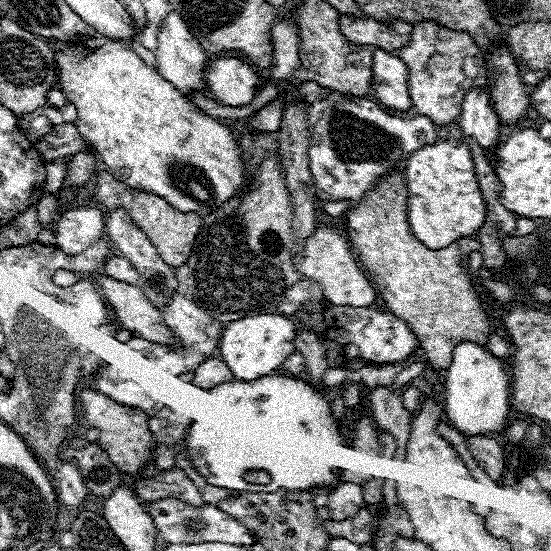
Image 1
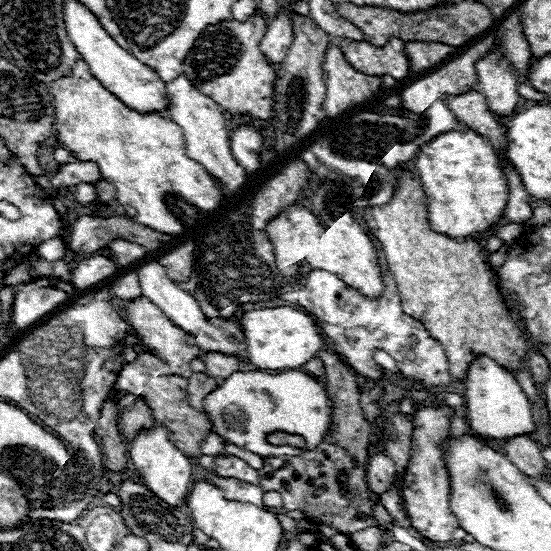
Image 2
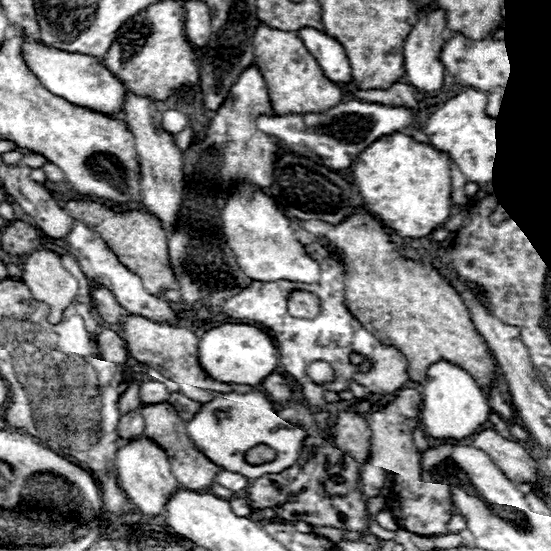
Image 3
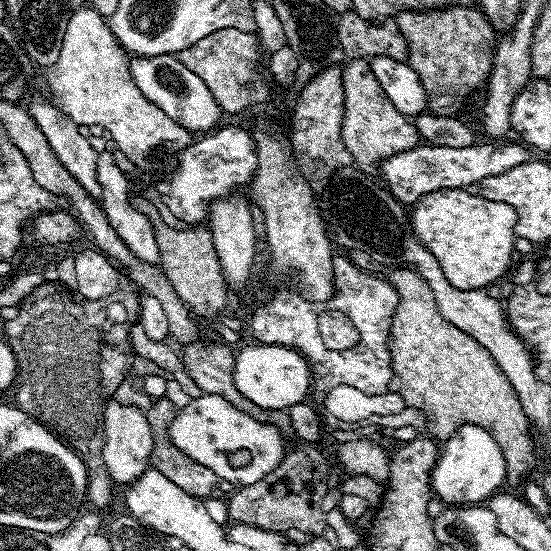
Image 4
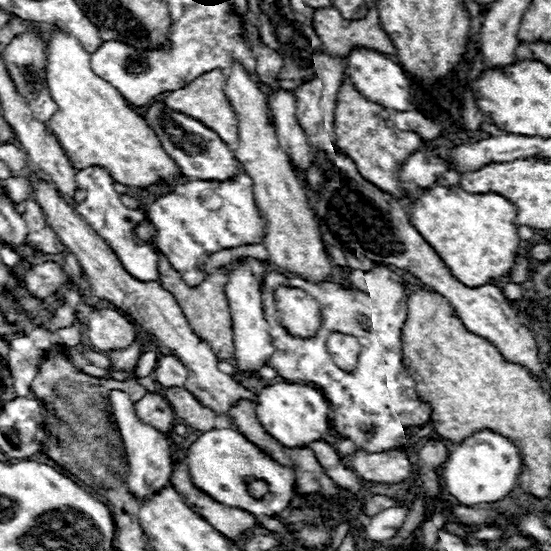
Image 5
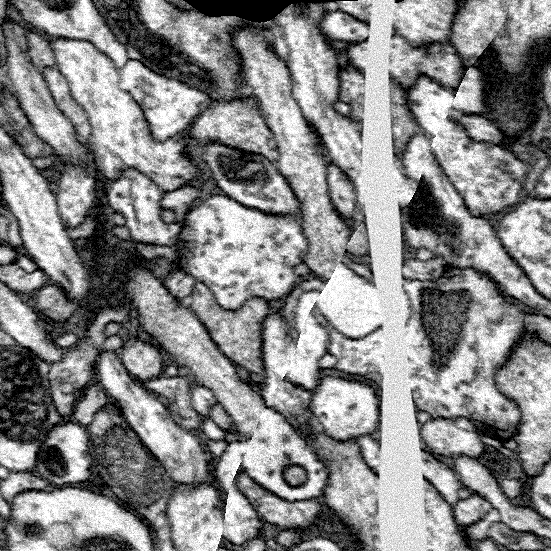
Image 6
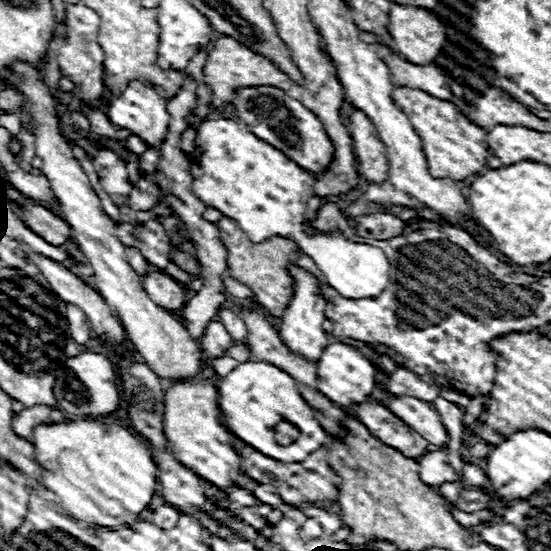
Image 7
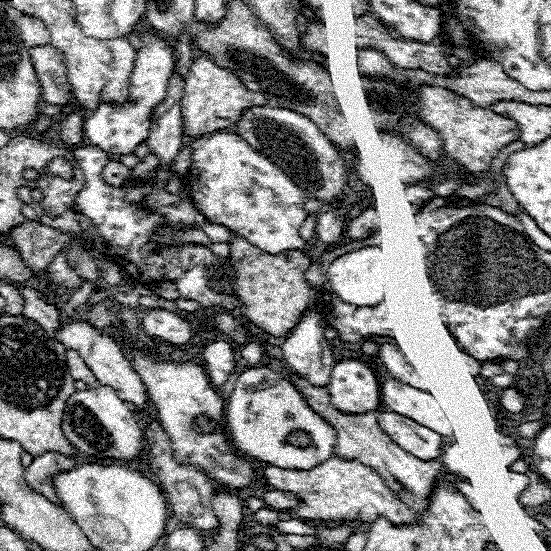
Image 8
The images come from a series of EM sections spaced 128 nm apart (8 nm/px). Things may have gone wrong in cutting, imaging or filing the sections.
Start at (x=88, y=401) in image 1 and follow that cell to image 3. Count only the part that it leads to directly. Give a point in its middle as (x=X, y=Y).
(x=192, y=468)

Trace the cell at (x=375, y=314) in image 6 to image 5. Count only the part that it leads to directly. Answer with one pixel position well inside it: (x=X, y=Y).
(x=301, y=314)

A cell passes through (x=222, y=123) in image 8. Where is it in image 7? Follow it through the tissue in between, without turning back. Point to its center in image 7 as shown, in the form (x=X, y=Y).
(x=231, y=66)

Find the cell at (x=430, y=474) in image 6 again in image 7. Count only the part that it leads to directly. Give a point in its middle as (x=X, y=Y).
(x=390, y=431)

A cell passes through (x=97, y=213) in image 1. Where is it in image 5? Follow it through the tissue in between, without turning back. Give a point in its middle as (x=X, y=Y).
(x=107, y=331)

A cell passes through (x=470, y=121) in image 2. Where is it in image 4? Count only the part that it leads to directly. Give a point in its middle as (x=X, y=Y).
(x=447, y=133)

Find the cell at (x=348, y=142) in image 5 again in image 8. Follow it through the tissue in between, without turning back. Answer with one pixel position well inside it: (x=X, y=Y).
(x=473, y=134)

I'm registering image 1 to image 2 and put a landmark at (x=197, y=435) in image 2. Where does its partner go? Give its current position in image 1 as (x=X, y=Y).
(x=161, y=469)

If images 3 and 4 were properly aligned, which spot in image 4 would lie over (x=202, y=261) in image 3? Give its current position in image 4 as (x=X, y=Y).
(x=246, y=275)

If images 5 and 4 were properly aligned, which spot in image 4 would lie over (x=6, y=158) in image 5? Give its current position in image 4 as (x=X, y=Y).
(x=9, y=108)

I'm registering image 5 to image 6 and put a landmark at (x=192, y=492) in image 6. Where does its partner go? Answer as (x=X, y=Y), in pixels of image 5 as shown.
(x=155, y=474)

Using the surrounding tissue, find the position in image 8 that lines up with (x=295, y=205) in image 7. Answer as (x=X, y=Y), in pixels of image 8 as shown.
(x=296, y=210)

